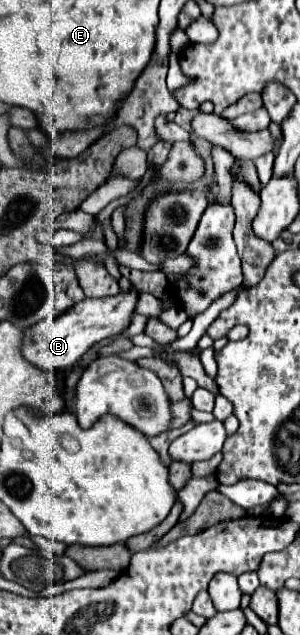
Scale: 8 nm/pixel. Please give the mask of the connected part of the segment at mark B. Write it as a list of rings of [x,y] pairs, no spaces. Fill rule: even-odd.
[[[132,289],[130,293],[118,293],[116,297],[106,297],[106,299],[84,299],[76,307],[68,309],[64,315],[58,315],[56,319],[40,321],[30,329],[26,329],[22,333],[24,337],[22,337],[20,353],[28,363],[48,373],[68,371],[96,343],[100,343],[102,339],[120,335],[130,325],[130,317],[134,313],[136,301],[138,301],[136,289]]]

